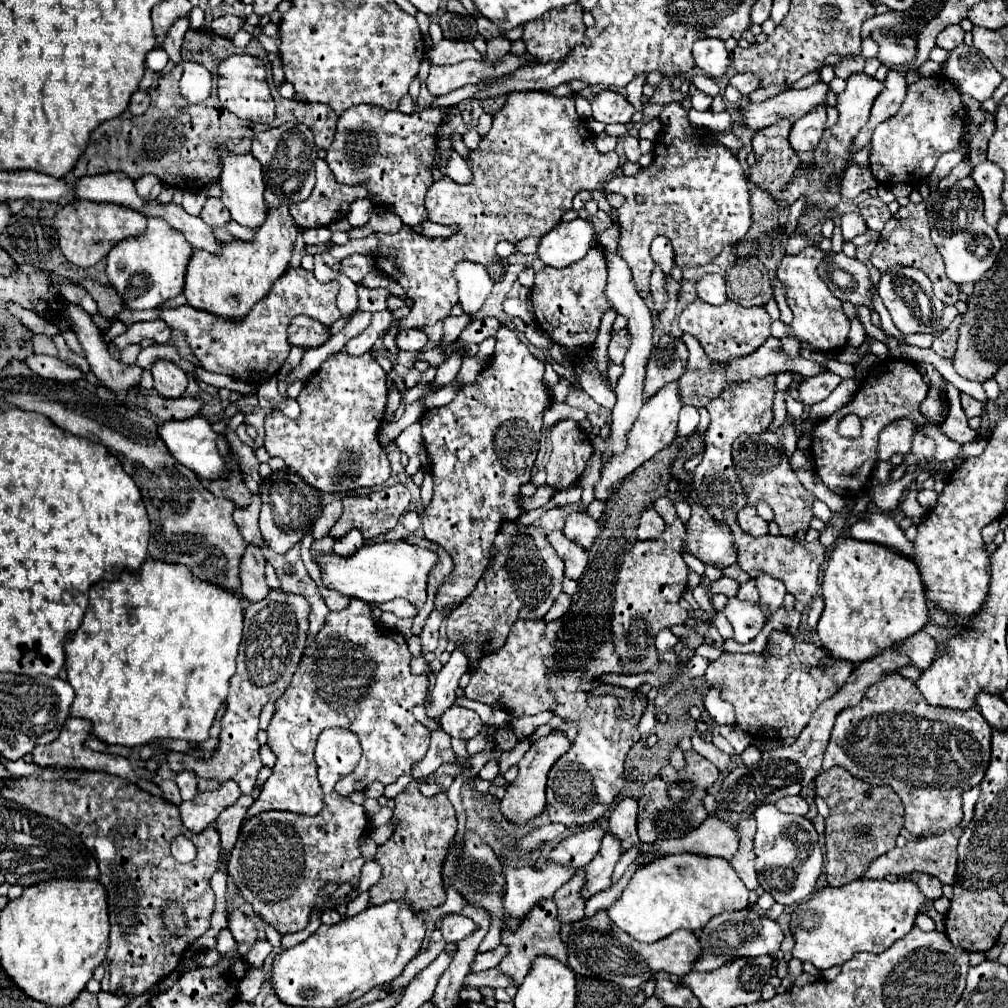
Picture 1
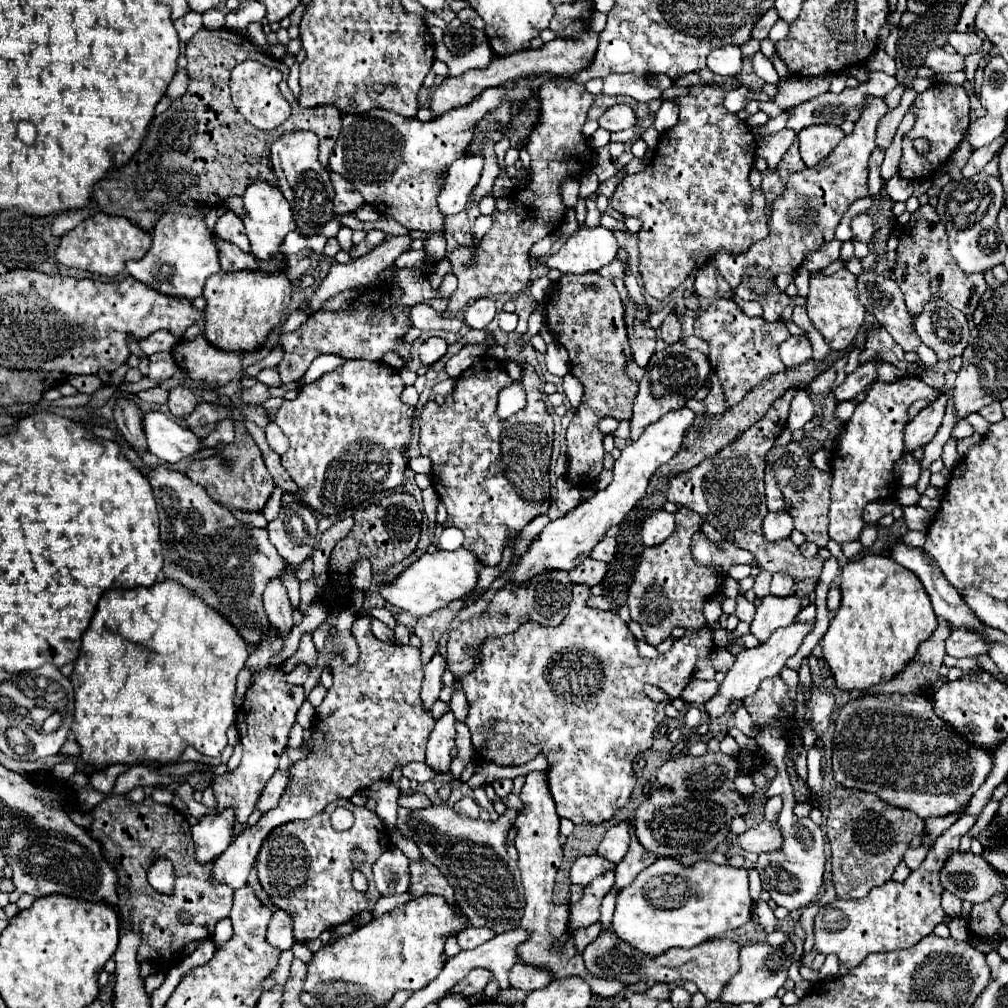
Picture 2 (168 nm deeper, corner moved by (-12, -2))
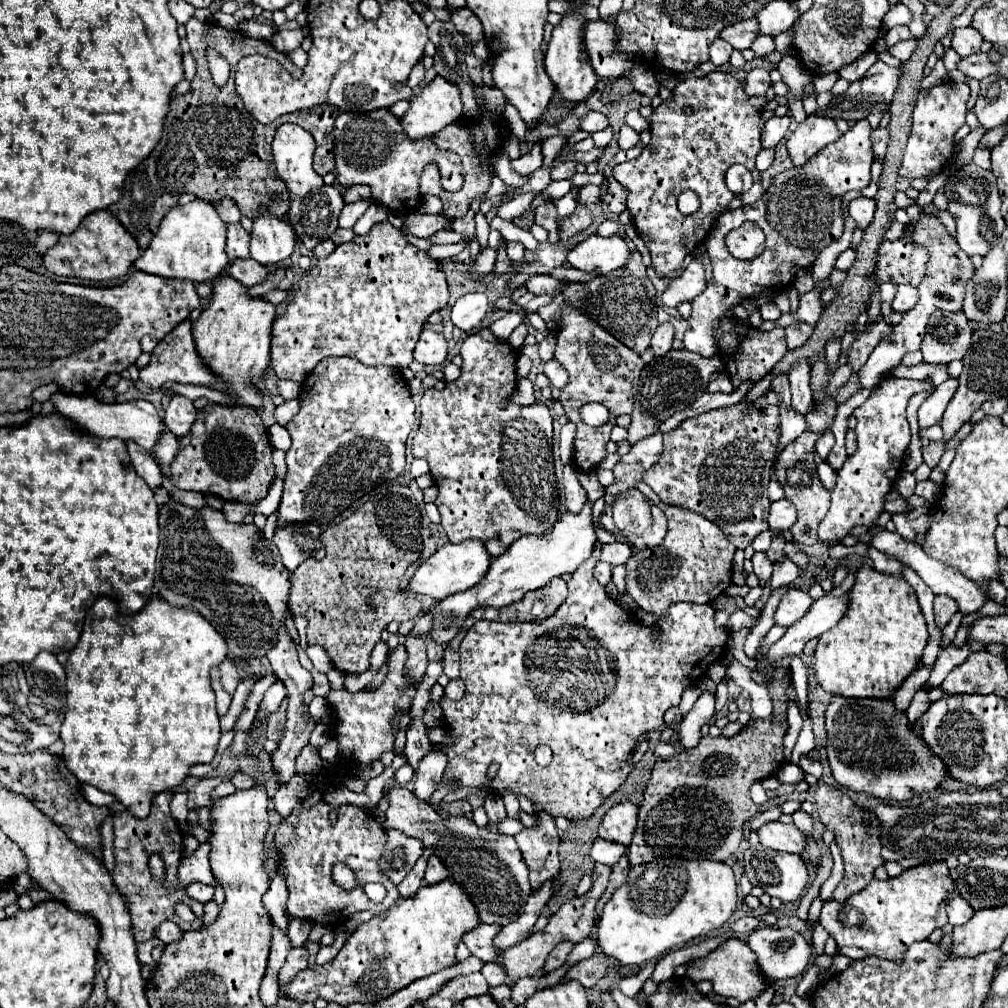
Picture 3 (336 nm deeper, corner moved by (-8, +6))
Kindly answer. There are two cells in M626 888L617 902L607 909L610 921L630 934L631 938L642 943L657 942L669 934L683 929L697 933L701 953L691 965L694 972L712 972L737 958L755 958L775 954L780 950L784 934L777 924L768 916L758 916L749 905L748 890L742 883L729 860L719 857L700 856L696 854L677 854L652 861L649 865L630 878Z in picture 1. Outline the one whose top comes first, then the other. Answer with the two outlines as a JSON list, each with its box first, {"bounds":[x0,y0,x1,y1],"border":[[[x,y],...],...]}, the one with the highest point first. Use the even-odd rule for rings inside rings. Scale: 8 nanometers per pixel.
[{"bounds":[607,854,749,943],"border":[[[677,854],[652,861],[630,878],[617,902],[607,909],[610,921],[642,943],[657,942],[683,929],[701,931],[713,916],[749,904],[748,890],[729,860],[696,854]]]},{"bounds":[691,906,784,972],"border":[[[752,906],[740,910],[726,911],[713,916],[708,924],[697,933],[701,953],[691,965],[694,972],[712,972],[737,958],[755,958],[775,954],[780,950],[784,934],[776,922],[768,916],[758,916]]]}]

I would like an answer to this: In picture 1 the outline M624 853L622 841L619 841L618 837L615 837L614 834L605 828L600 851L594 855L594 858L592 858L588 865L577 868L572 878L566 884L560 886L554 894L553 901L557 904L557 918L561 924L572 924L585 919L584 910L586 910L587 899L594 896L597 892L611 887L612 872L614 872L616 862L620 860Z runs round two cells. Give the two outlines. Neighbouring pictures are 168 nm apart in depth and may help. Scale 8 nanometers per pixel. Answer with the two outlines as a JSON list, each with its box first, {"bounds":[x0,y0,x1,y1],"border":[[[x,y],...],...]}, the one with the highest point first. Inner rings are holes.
[{"bounds":[582,828,625,899],"border":[[[605,828],[600,851],[585,866],[587,882],[582,887],[582,896],[584,899],[589,899],[597,892],[611,887],[612,872],[614,872],[616,862],[620,860],[624,853],[625,850],[623,850],[622,841],[619,841],[618,837],[615,837],[614,834]]]},{"bounds":[553,867,587,924],"border":[[[585,867],[577,868],[572,878],[555,892],[553,901],[557,904],[557,918],[561,924],[572,924],[585,919],[587,899],[582,896],[582,887],[586,882]]]}]

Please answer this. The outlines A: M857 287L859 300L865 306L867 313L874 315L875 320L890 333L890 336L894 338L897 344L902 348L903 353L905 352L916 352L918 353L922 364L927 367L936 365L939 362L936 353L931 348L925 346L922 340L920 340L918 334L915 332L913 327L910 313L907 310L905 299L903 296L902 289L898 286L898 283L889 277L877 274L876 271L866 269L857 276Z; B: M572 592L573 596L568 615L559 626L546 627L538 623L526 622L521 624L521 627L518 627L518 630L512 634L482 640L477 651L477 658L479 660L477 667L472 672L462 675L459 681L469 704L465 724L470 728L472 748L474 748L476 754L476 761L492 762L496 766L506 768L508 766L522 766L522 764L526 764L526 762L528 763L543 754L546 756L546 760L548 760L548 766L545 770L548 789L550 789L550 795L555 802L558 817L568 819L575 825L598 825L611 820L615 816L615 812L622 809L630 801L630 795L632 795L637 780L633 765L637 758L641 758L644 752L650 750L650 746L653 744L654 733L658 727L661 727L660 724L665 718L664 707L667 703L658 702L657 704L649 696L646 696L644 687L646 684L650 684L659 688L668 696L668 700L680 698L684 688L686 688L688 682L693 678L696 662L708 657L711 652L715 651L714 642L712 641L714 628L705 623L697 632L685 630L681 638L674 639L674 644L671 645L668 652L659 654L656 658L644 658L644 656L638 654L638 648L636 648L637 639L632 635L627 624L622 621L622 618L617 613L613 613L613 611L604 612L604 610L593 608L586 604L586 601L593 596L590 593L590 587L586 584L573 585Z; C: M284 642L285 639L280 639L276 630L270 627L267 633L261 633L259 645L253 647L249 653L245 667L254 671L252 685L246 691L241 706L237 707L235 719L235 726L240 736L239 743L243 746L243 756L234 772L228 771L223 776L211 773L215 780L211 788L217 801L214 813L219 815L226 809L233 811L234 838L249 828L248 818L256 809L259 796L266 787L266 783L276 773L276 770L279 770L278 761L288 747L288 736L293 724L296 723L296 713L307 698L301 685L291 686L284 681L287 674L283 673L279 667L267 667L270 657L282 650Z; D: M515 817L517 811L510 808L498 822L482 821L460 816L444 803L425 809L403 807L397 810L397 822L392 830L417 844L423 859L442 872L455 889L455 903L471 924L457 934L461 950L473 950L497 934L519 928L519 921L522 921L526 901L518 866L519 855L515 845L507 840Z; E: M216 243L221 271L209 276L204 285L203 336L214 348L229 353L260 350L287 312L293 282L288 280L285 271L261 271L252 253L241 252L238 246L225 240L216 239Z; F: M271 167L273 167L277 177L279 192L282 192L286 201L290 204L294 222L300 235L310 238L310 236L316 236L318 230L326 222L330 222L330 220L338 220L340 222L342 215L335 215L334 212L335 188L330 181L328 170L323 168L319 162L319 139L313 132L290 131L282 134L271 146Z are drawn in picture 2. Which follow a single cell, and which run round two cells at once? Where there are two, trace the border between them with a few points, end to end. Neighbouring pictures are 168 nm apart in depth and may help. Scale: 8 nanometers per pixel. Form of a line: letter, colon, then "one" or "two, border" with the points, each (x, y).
A: one
B: one
C: one
D: two, border (471, 925), (488, 927), (496, 935)
E: two, border (260, 270), (240, 270), (221, 271)
F: one

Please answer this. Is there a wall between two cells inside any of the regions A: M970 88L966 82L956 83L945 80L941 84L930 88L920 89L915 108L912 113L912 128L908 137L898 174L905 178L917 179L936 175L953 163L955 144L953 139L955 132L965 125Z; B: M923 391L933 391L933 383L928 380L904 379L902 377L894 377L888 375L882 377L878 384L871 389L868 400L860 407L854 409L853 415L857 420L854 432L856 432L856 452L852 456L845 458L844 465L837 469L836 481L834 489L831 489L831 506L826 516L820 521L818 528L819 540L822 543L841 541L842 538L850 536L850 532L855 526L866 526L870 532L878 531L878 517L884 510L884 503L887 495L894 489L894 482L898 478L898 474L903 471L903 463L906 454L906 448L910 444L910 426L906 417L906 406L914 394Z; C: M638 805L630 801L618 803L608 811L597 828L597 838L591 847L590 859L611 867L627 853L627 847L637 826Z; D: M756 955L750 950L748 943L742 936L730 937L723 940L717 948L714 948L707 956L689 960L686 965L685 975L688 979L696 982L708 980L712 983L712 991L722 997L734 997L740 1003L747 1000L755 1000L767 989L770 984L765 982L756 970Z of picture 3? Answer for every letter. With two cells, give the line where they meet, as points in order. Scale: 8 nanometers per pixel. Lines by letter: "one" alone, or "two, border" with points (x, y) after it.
A: one
B: one
C: two, border (599, 838), (610, 839), (627, 846)
D: one

